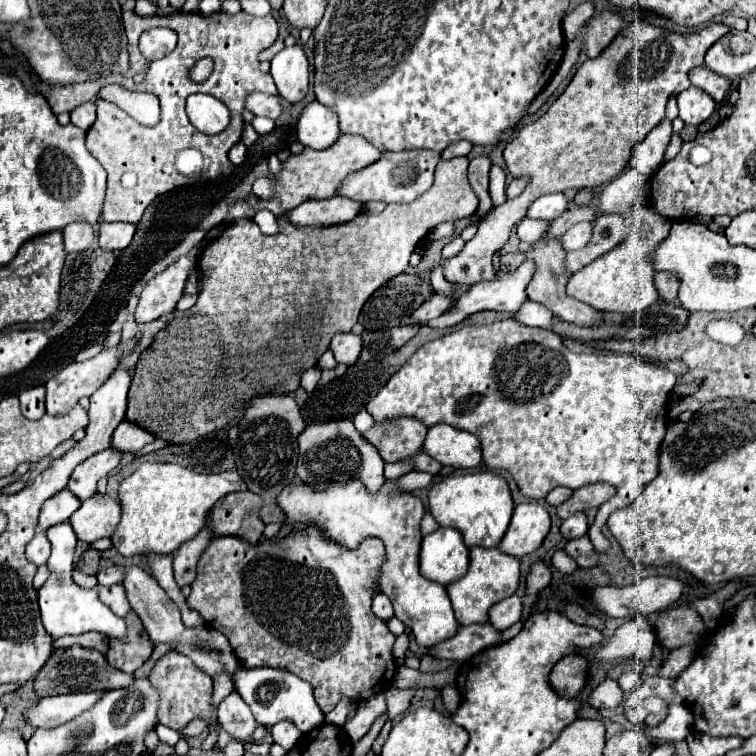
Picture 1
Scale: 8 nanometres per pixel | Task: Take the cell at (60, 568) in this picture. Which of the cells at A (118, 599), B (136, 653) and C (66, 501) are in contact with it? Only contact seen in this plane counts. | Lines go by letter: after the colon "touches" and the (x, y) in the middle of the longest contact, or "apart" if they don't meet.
A: touches (107, 605)
B: touches (126, 632)
C: touches (57, 523)

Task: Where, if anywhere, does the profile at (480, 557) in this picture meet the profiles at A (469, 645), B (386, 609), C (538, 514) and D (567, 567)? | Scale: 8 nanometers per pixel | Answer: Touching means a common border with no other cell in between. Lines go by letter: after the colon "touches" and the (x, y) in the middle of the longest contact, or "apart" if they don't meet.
A: touches (474, 623)
B: apart
C: touches (507, 553)
D: apart

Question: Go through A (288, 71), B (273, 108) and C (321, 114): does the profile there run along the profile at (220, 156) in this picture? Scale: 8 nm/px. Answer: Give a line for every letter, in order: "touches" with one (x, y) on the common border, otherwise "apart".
A: touches (274, 82)
B: touches (257, 91)
C: apart

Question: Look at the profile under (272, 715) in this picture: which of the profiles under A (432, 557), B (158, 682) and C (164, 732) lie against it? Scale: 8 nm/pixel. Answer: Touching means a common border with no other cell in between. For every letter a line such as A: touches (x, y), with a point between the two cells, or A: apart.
A: apart
B: apart
C: apart

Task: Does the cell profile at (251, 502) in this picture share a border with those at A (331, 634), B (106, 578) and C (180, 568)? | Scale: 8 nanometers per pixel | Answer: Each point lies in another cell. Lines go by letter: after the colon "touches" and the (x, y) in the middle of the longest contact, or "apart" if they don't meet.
A: touches (239, 537)
B: apart
C: touches (212, 529)

